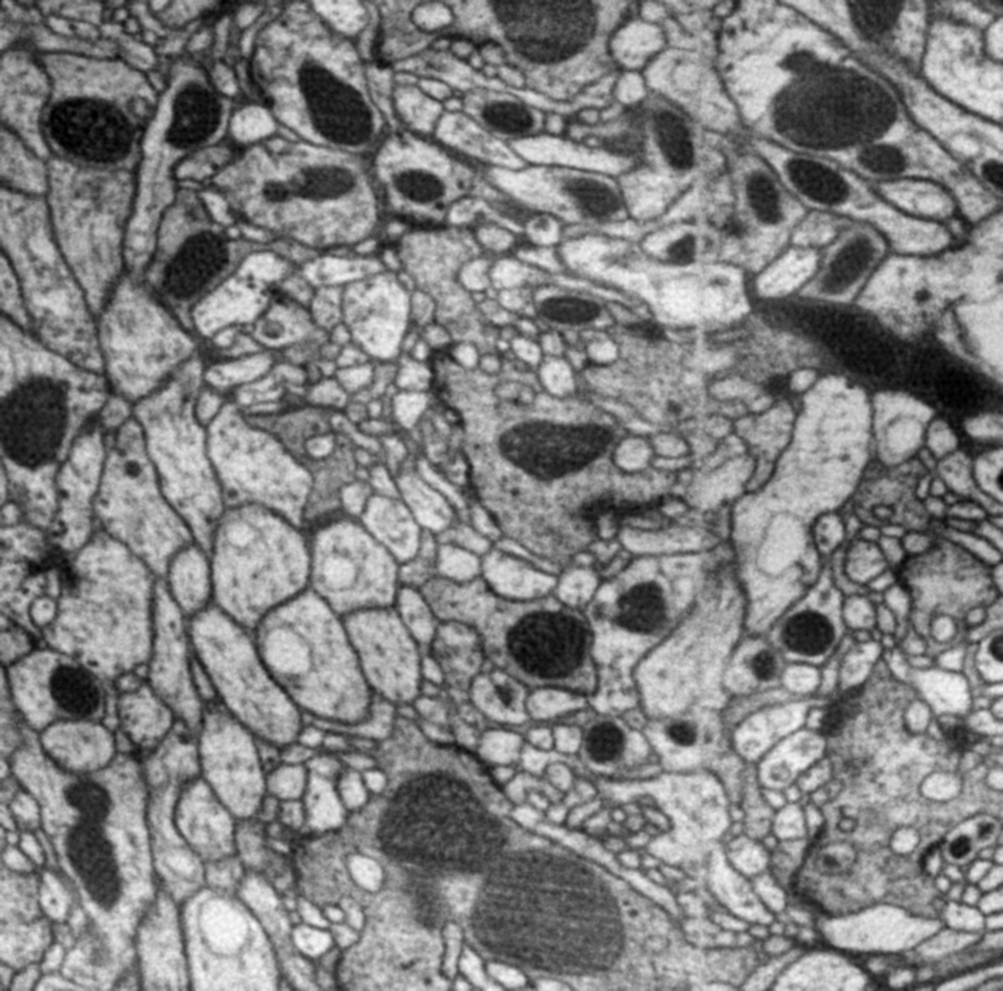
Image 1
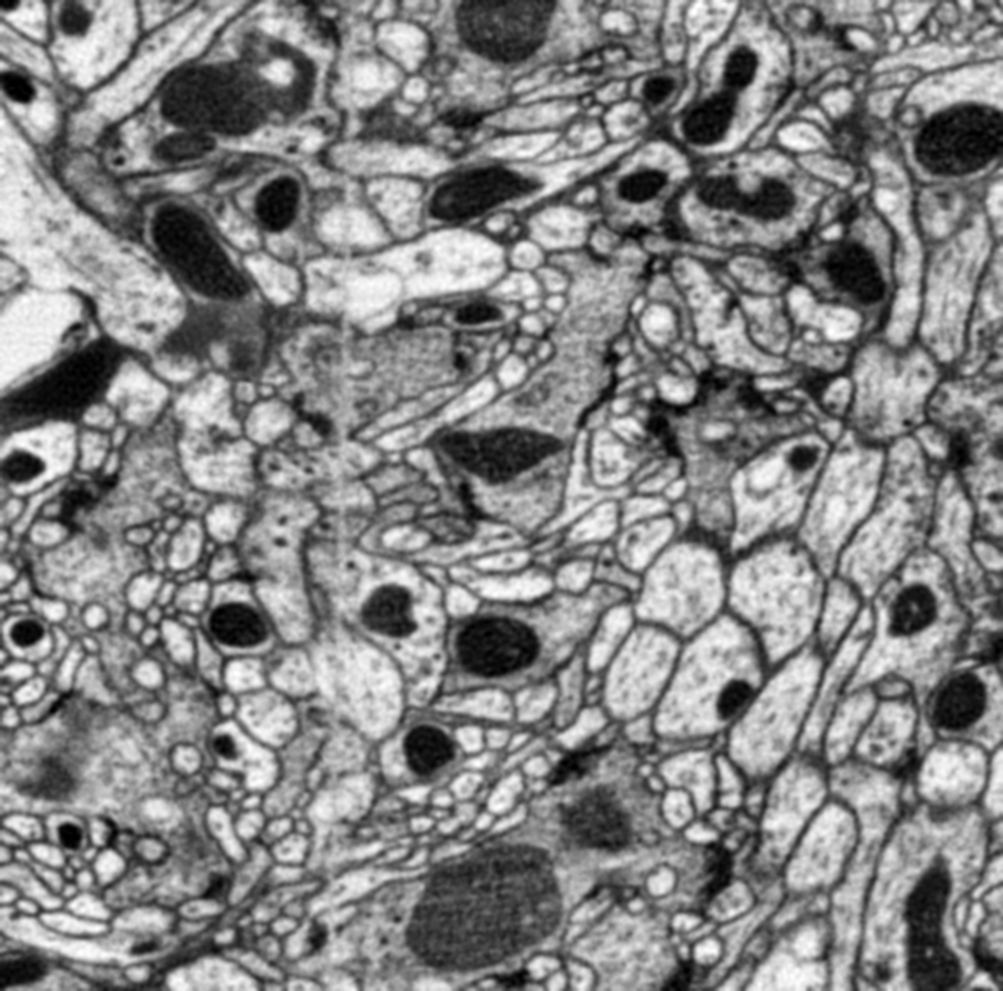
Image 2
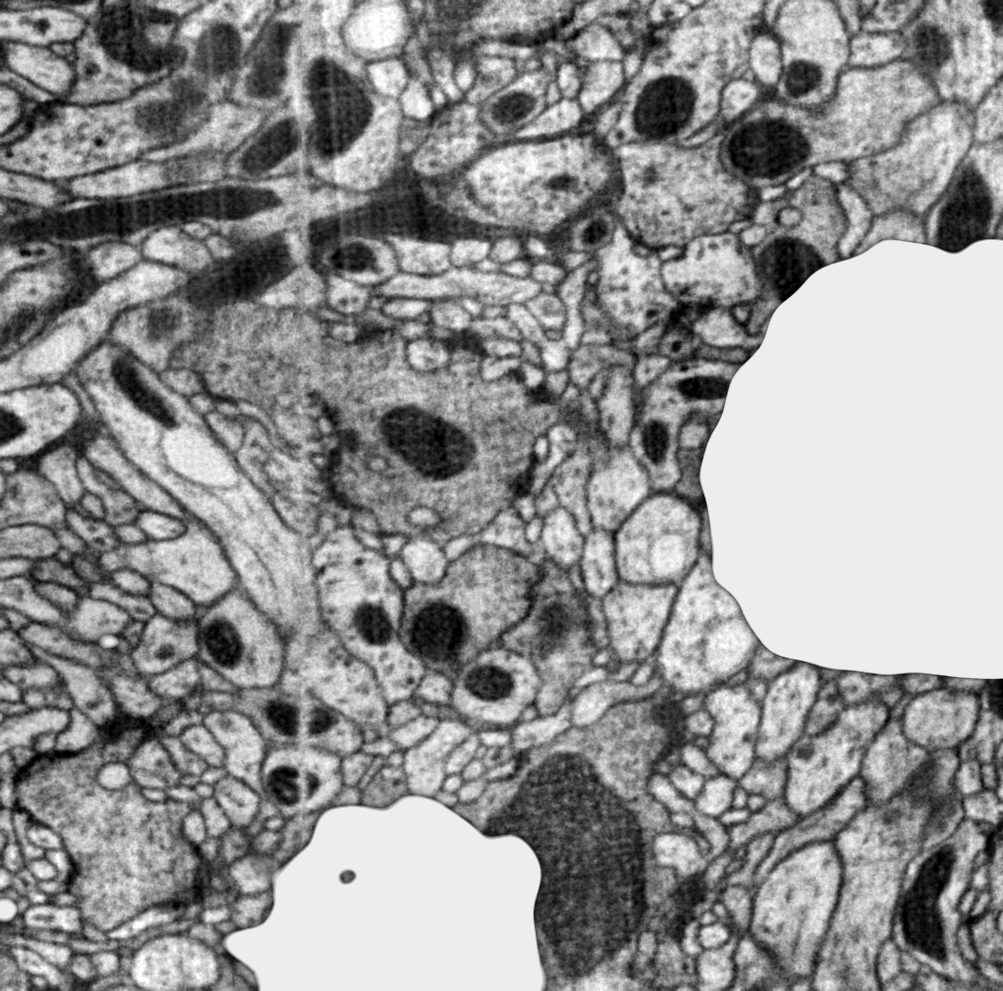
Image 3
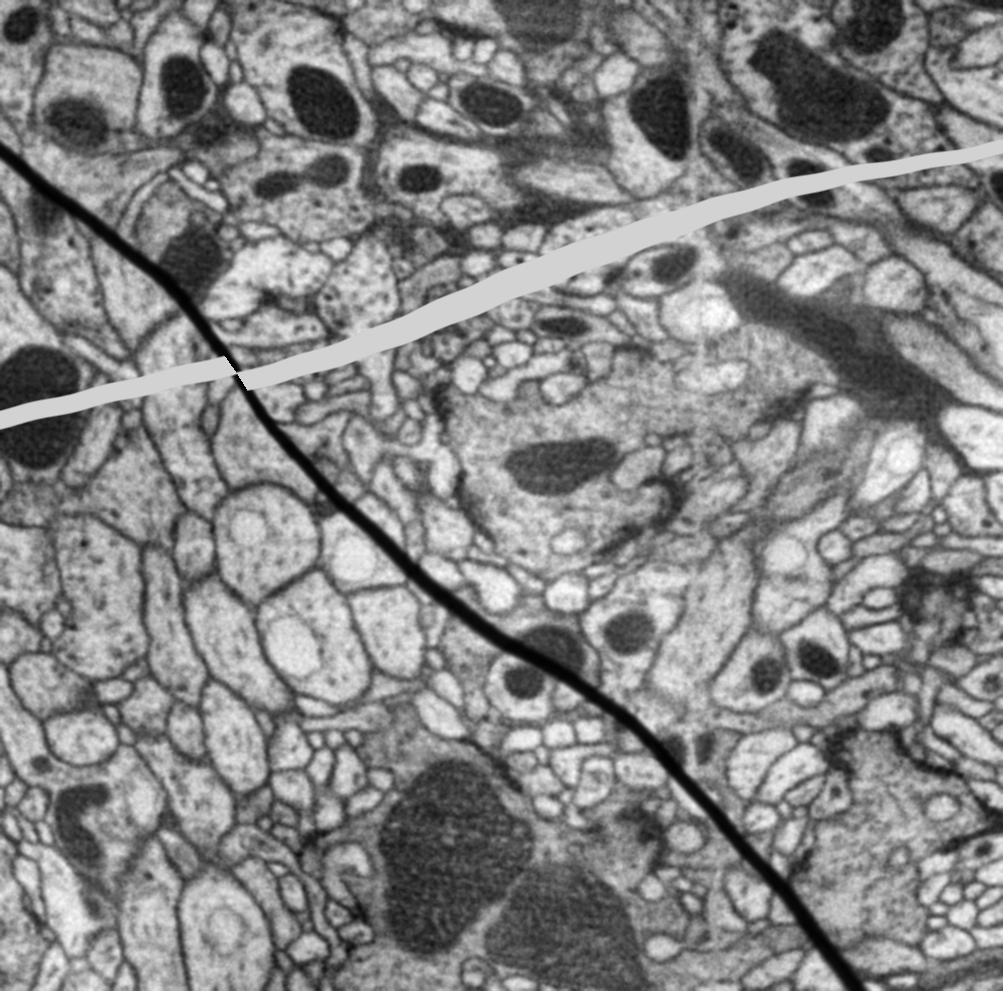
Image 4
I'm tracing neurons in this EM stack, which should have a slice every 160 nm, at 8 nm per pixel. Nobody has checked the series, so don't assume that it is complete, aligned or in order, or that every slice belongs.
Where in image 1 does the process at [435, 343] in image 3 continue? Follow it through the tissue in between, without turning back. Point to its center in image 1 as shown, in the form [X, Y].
[556, 378]

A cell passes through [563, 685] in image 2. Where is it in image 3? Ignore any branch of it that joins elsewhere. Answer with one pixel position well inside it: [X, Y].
[557, 635]

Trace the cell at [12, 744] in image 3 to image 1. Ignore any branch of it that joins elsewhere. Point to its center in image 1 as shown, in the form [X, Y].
[949, 693]

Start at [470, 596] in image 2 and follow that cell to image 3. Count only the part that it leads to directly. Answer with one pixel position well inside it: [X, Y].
[428, 563]

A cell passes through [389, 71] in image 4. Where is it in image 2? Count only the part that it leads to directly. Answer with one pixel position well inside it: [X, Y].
[627, 119]

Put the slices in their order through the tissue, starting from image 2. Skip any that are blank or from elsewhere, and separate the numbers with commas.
2, 1, 4, 3

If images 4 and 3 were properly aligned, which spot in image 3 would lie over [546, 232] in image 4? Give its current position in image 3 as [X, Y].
[447, 241]

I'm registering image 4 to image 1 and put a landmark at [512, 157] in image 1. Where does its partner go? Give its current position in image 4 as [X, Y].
[503, 149]

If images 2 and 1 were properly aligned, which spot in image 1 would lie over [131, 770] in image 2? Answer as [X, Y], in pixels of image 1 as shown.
[903, 780]

